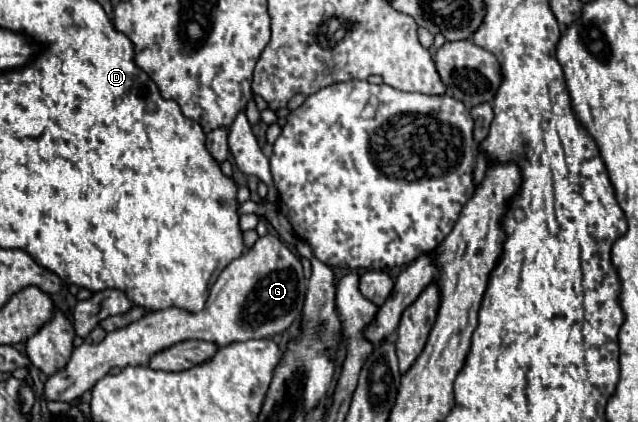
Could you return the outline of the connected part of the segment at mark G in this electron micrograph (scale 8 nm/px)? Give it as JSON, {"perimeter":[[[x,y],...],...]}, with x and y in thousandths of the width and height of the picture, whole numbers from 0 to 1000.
{"perimeter":[[[418,552],[406,562],[390,595],[365,614],[343,647],[337,675],[328,690],[328,709],[318,737],[293,742],[281,727],[265,727],[259,737],[230,742],[218,761],[168,789],[168,799],[152,818],[124,818],[114,832],[105,870],[74,898],[71,941],[77,950],[86,945],[108,955],[139,927],[155,898],[171,884],[174,870],[193,874],[230,865],[243,836],[293,803],[334,808],[353,822],[368,808],[428,799],[447,784],[472,746],[478,690],[481,675],[469,609],[453,585],[447,585],[447,576],[434,557]]]}

